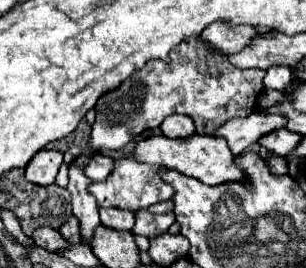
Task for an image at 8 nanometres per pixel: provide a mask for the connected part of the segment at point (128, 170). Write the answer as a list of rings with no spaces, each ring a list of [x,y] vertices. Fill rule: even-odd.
[[[123,157],[123,159],[115,161],[113,173],[105,181],[89,183],[89,193],[93,193],[99,207],[119,207],[119,209],[127,209],[127,211],[139,211],[153,203],[169,201],[173,197],[173,187],[161,179],[161,175],[165,171],[167,169],[163,169],[163,167],[153,167],[153,165],[139,163],[131,157]]]

